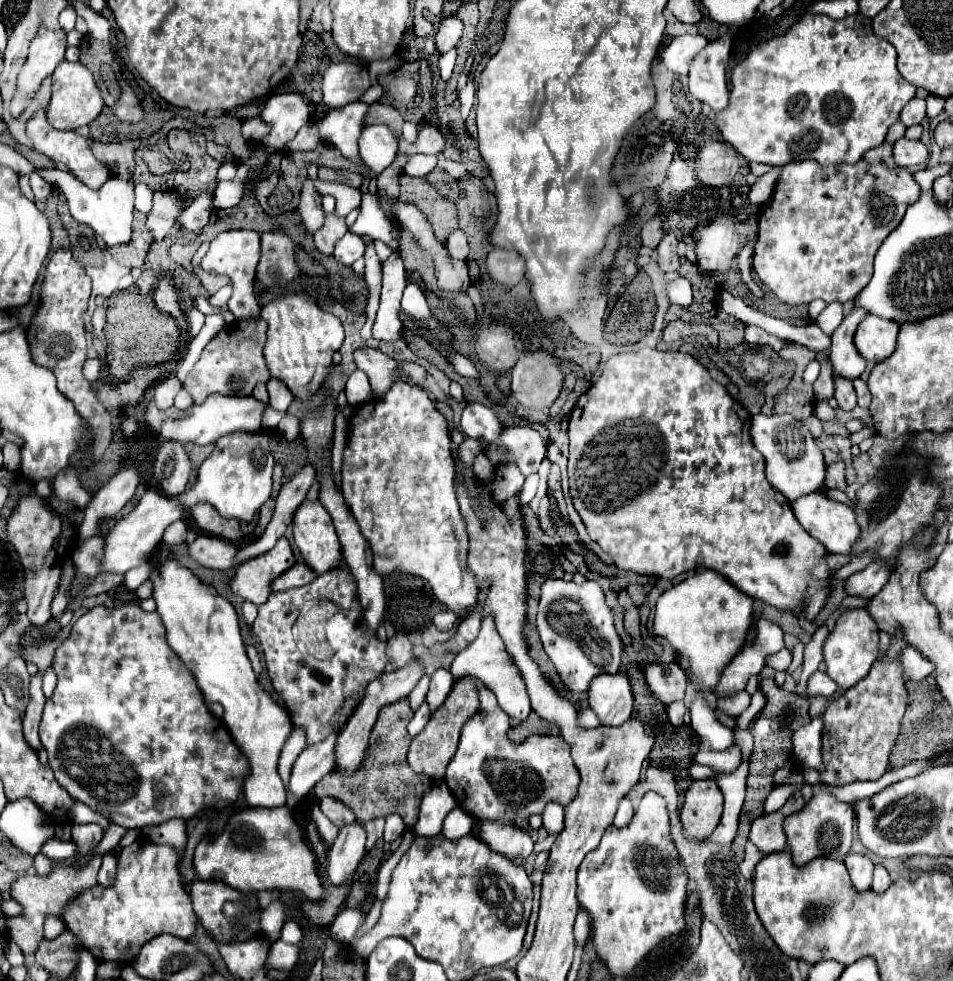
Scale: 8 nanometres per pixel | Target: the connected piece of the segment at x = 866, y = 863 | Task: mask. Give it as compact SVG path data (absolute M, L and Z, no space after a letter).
M847 855L845 865L851 875L851 883L855 891L867 891L871 889L871 879L873 879L873 863L865 855Z

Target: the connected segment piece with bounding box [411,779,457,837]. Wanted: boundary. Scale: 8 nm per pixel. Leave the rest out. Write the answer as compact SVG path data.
M443 779L435 781L431 791L427 795L423 795L423 799L421 799L421 815L419 815L419 821L415 823L415 827L411 829L413 835L415 837L439 835L441 827L443 827L443 819L455 807L457 807L457 803L455 803L455 797L451 795L451 789L447 787L447 783Z

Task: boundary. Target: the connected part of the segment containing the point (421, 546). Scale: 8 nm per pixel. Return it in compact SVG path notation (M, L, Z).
M395 383L385 399L375 399L355 409L351 435L343 455L343 497L349 503L363 537L371 545L373 567L383 579L395 573L423 577L447 609L455 615L463 615L475 607L479 585L475 573L467 567L469 539L455 493L455 461L449 445L447 421L435 409L427 391L415 385Z

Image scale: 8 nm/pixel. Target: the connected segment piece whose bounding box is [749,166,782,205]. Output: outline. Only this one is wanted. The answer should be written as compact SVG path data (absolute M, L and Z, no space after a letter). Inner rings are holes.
M774 166L773 171L769 171L767 175L759 177L759 179L755 181L755 185L753 185L751 191L749 191L749 201L751 201L753 205L763 205L763 203L771 197L771 193L773 193L773 185L775 185L775 179L779 177L781 169L781 166Z

